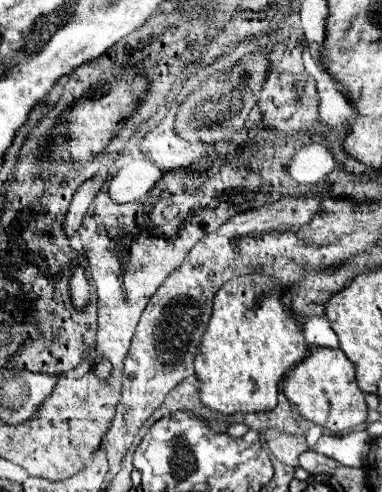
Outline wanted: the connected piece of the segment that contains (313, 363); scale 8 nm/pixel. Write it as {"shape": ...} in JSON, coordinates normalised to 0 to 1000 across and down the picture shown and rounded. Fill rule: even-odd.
{"shape":[[[822,707],[812,724],[743,768],[738,797],[801,854],[859,870],[869,882],[895,882],[958,858],[953,797],[932,780],[927,740],[890,707]]]}

